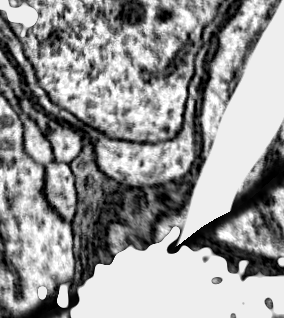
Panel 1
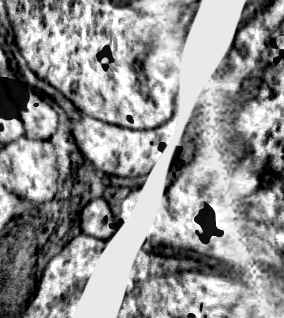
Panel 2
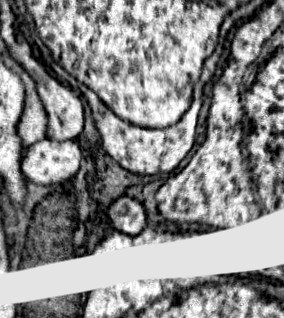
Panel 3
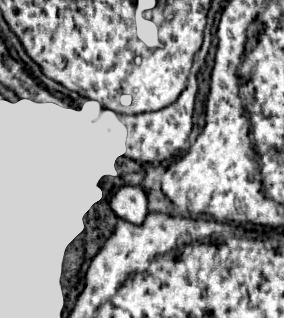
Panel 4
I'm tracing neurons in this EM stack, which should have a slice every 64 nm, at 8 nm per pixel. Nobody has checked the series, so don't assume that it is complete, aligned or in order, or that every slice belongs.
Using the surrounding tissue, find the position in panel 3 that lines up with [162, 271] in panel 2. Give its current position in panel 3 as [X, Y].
[181, 287]

